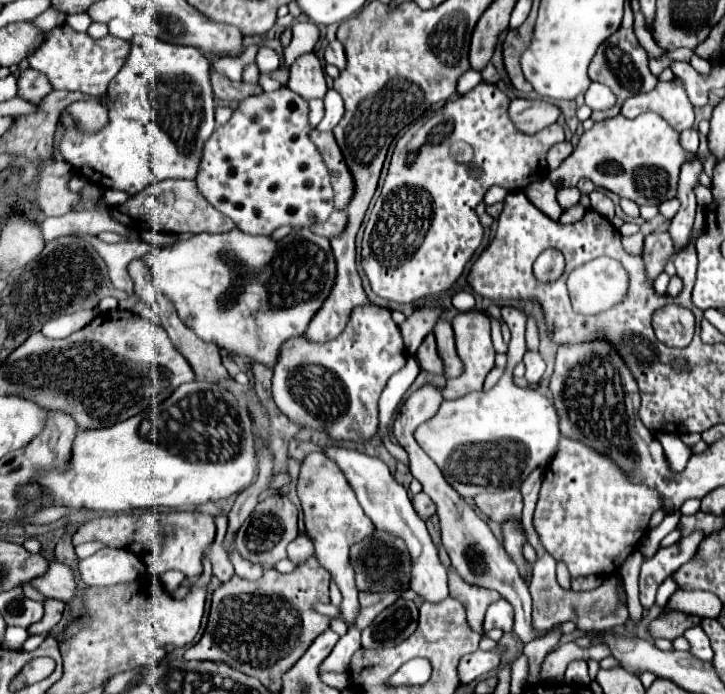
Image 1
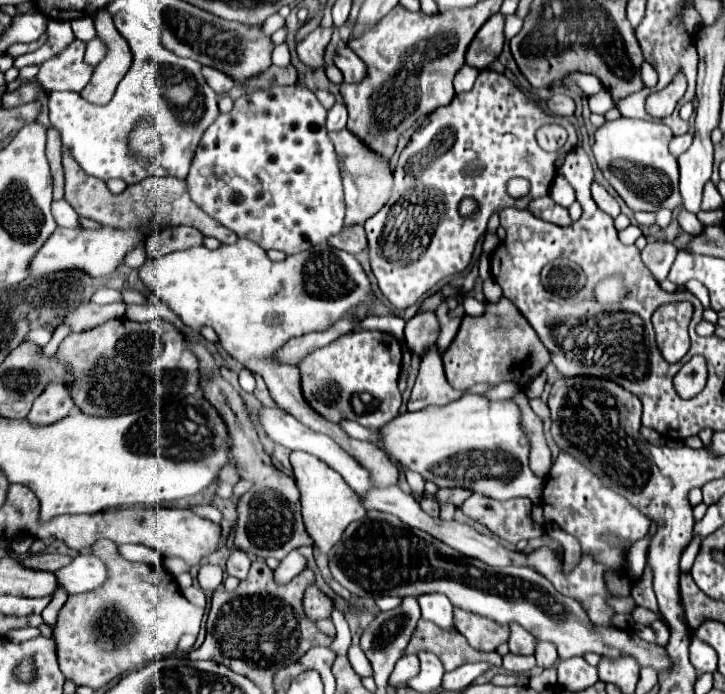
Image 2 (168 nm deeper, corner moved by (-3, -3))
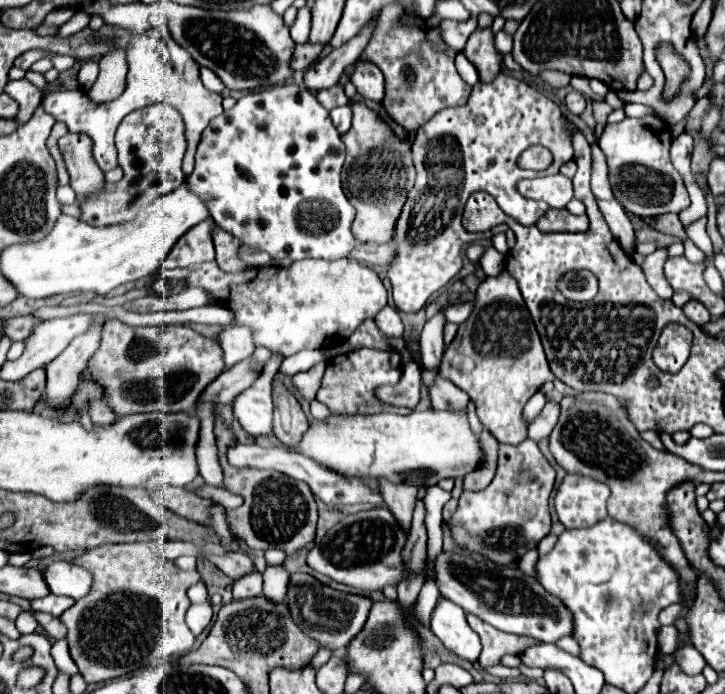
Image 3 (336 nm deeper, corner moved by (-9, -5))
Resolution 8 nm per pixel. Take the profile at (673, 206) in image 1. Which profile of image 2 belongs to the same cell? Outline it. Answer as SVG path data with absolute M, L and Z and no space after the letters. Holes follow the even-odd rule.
M682 210L680 216L678 216L678 222L680 226L690 234L690 236L700 236L704 232L704 224L696 218L696 214L688 212L688 210Z

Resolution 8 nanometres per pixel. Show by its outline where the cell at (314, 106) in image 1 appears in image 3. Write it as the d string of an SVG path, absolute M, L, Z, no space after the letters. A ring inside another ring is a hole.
M336 84L336 86L328 88L328 90L318 90L318 92L316 92L316 98L318 98L318 102L320 102L324 108L328 108L328 110L332 110L332 108L336 108L336 106L348 104L348 96L344 94L344 88L342 88L340 84Z

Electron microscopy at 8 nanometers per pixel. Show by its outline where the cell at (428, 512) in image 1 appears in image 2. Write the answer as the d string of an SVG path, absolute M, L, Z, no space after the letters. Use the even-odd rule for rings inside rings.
M442 488L438 494L438 500L440 502L452 502L454 506L462 504L468 496L472 496L470 490L464 490L464 488Z

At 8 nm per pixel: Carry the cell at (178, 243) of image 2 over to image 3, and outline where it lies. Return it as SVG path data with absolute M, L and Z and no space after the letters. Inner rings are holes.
M212 220L200 222L200 226L194 226L176 242L176 246L168 252L168 258L164 258L164 268L186 268L194 266L206 260L214 258L214 246L210 236Z

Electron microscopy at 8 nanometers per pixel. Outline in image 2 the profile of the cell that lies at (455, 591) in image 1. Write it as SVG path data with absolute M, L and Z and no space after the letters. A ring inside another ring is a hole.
M460 608L454 610L454 624L456 630L466 636L468 644L482 652L494 652L500 644L508 642L510 630L508 626L494 624L482 616L474 616L472 612L462 612Z

